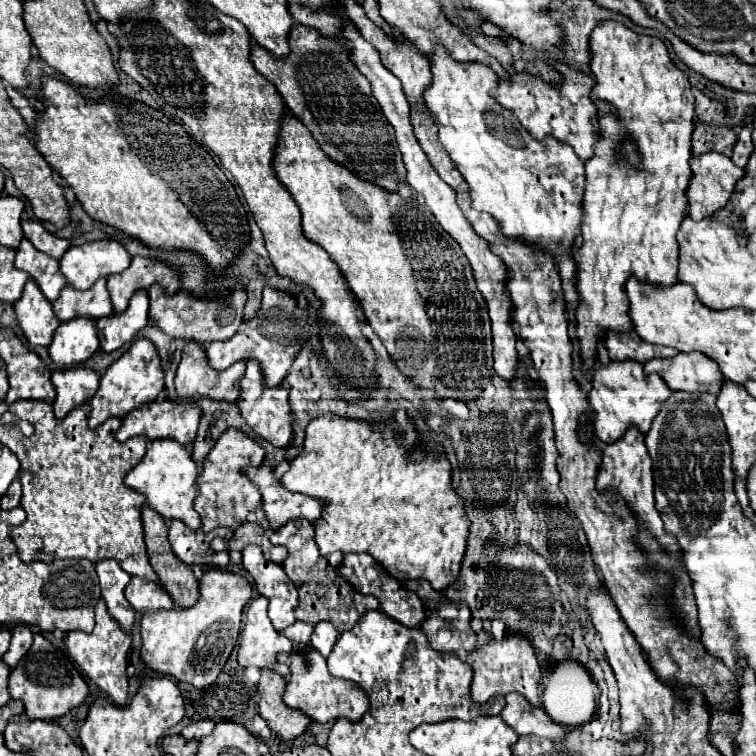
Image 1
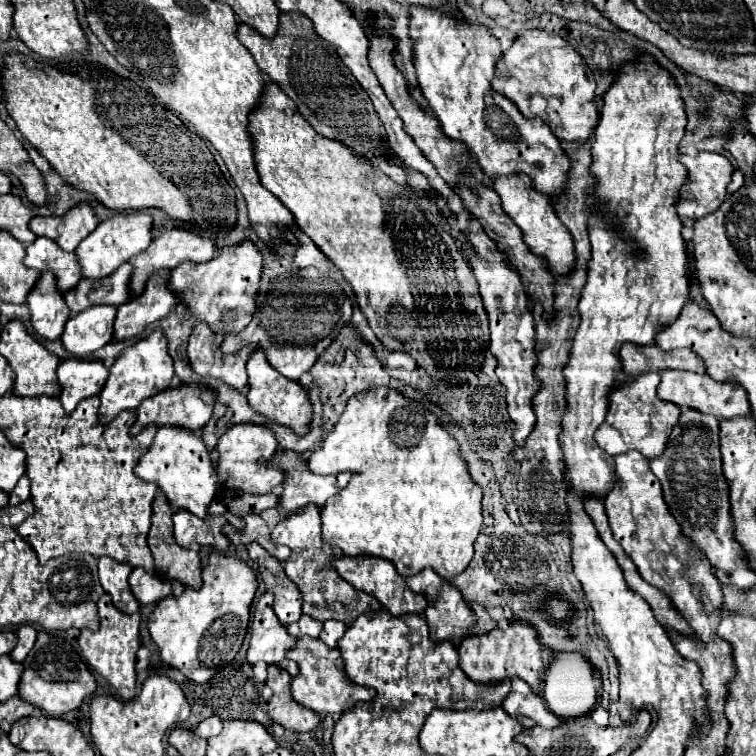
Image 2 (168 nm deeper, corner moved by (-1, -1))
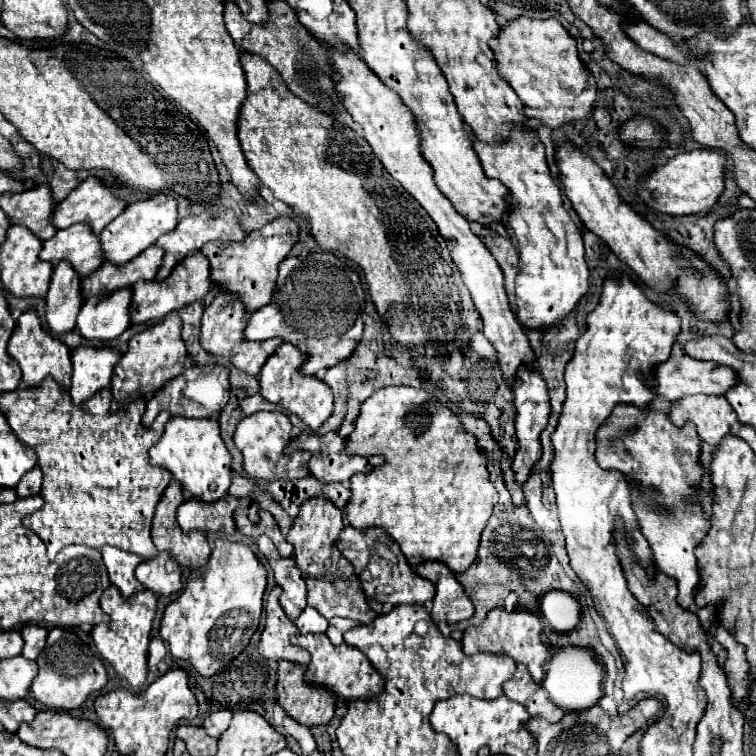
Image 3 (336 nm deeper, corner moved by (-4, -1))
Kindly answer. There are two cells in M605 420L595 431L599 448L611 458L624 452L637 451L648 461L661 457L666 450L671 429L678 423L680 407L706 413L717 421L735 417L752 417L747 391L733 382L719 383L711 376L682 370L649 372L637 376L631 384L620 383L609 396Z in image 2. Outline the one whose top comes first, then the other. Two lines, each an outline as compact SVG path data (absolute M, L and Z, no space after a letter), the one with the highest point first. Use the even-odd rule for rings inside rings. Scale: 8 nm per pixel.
M664 370L658 373L660 383L657 388L657 397L662 402L675 403L676 406L686 409L695 409L706 413L717 421L730 420L735 417L752 417L751 403L747 391L733 382L719 383L711 376L682 370Z
M658 373L637 376L631 384L620 383L609 396L605 420L595 431L594 439L599 448L611 458L624 452L637 451L648 461L661 457L666 450L671 429L678 423L680 406L662 402L657 397L660 383Z

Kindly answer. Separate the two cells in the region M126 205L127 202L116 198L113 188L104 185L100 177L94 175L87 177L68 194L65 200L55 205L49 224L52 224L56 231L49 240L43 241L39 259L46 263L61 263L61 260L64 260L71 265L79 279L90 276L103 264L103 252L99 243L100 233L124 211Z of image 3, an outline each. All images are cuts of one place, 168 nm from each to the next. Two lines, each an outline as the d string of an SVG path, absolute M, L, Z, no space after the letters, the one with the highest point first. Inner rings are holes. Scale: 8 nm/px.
M91 175L81 182L75 190L72 190L65 200L55 205L54 211L52 211L49 218L49 224L52 224L57 230L70 228L74 224L85 223L89 224L95 236L99 236L102 230L106 229L107 224L111 224L112 220L124 211L126 205L127 202L116 198L111 186L107 187L100 177Z
M79 223L70 228L57 229L49 240L43 241L39 259L46 263L61 263L61 260L64 260L71 265L79 279L85 279L85 276L90 276L103 264L103 252L99 236L93 234L89 224Z

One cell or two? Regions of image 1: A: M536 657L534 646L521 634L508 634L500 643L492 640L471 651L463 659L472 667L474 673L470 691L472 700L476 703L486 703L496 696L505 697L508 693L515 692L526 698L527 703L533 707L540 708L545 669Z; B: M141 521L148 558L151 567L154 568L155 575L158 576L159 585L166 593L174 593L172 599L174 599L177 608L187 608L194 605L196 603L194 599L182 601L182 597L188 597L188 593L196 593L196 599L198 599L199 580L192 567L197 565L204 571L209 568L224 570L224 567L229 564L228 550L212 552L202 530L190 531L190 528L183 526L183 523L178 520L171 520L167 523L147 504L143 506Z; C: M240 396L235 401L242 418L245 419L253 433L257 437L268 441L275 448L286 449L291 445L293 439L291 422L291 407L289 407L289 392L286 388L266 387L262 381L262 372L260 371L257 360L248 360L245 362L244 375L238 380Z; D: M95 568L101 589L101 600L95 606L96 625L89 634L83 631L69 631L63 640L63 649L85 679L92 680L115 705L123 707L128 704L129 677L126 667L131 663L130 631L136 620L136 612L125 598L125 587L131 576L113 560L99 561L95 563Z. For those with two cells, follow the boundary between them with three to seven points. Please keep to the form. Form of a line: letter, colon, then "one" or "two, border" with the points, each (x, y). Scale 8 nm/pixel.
A: one
B: two, border (168, 523), (168, 542), (171, 550), (185, 564), (191, 567)
C: one
D: two, border (101, 600), (106, 605), (107, 613), (129, 634)

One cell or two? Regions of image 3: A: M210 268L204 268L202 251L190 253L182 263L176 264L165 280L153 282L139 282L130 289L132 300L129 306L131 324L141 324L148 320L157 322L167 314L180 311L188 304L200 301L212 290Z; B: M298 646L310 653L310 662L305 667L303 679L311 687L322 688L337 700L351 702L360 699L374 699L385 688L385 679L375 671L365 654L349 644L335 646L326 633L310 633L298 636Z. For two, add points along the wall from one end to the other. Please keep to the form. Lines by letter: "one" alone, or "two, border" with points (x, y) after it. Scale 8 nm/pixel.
A: one
B: one

